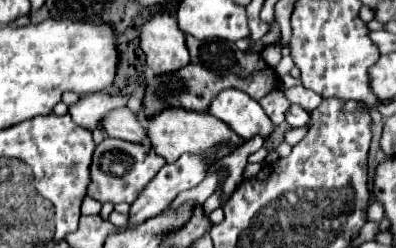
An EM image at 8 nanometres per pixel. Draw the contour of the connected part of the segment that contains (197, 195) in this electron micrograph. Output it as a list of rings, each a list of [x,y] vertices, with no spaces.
[[[217,172],[207,176],[201,184],[197,184],[197,188],[189,188],[189,192],[181,192],[181,196],[177,196],[177,200],[169,206],[169,210],[177,210],[181,208],[185,202],[197,202],[197,204],[203,204],[213,192],[215,192],[215,186],[217,186]]]

